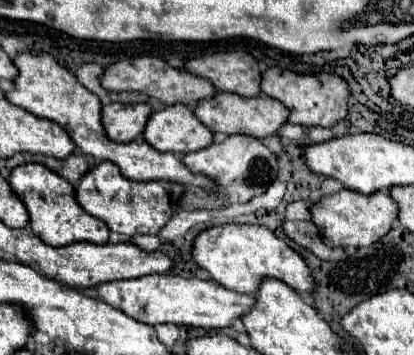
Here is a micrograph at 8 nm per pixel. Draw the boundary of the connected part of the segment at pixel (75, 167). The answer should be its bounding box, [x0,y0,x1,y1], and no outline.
[33,150,89,186]

